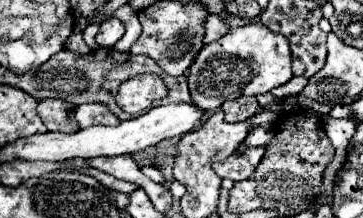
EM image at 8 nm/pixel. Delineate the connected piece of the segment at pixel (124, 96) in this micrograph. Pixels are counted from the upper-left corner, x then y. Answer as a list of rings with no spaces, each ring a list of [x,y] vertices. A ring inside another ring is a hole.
[[[141,74],[119,86],[117,104],[121,110],[129,114],[139,114],[151,106],[151,102],[145,102],[145,100],[157,100],[157,98],[163,98],[165,94],[167,94],[167,88],[159,76]]]

